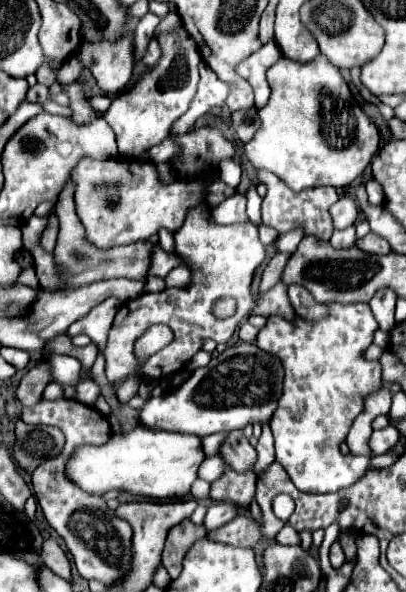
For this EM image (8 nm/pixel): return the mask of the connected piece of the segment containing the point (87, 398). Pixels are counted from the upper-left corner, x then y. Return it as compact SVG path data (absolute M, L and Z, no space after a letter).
M79 378L73 388L75 388L75 392L77 392L79 402L83 402L83 404L87 404L87 406L91 406L91 404L95 402L95 398L101 394L99 386L97 386L93 380L83 380L83 378Z

